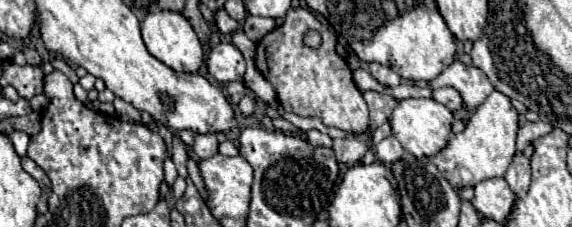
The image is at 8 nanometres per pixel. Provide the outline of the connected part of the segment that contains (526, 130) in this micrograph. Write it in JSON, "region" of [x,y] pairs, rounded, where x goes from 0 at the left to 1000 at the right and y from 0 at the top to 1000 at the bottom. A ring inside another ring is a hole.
{"region":[[[948,529],[913,546],[904,581],[902,652],[906,652],[906,670],[913,670],[927,626],[934,626],[937,608],[958,590],[962,573],[965,573],[965,555],[958,537],[948,537]]]}

